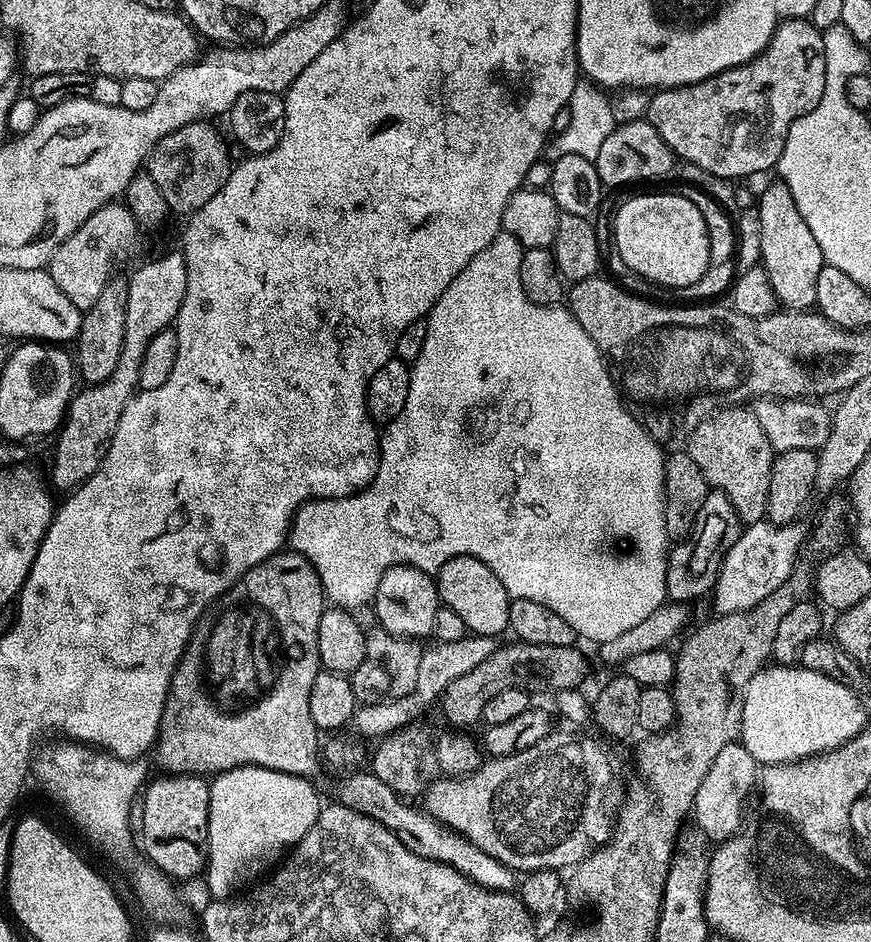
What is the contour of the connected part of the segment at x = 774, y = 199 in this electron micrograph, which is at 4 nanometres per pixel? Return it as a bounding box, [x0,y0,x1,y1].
[758,182,825,310]

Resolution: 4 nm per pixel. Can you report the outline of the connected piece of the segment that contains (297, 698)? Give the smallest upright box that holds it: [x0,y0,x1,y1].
[154,550,326,777]

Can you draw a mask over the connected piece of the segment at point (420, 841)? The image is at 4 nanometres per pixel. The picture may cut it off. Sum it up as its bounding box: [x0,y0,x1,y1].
[338,770,518,893]

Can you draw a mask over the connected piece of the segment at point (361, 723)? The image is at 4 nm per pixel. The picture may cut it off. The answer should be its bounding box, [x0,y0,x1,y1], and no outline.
[351,634,498,738]

